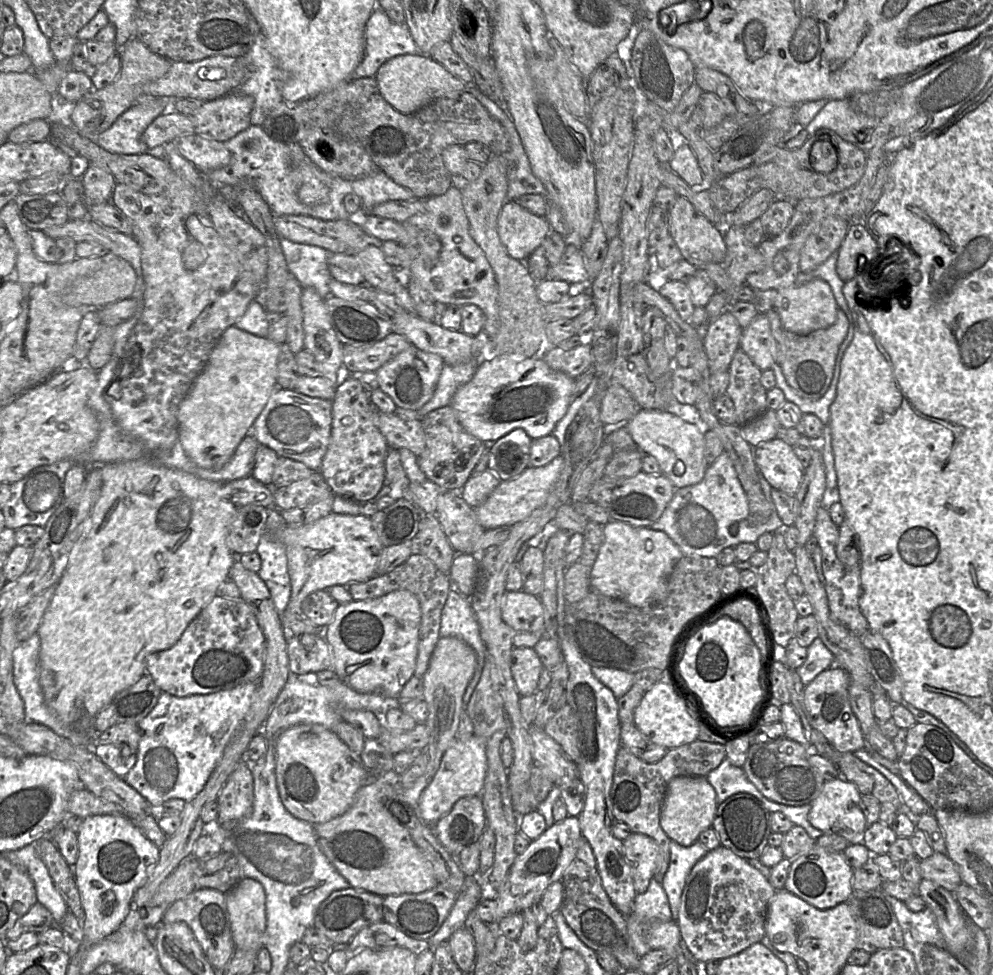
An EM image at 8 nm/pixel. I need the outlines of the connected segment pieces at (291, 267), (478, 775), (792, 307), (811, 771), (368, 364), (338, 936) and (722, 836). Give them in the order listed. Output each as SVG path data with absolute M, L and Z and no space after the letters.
M279 236L279 245L289 273L296 277L302 287L312 287L322 297L329 297L332 276L328 267L330 253L312 244L297 243Z
M475 735L466 741L456 738L445 751L432 782L421 795L417 806L418 816L424 823L434 826L460 799L481 795L486 773L487 756L483 739Z
M815 279L802 285L793 285L778 291L777 311L786 330L799 335L807 335L813 331L828 328L835 323L839 307L832 289L826 281Z
M786 737L774 742L753 744L742 768L748 780L767 799L787 806L802 806L810 804L820 794L825 782L808 761L810 751L810 747Z
M392 332L370 347L343 346L342 363L351 374L367 371L376 372L410 345L402 335Z
M349 887L334 891L319 906L314 928L327 936L336 946L345 947L362 929L383 921L384 897L363 889Z
M737 793L717 806L711 828L717 832L721 846L744 859L759 859L772 833L771 814L756 797L748 793Z

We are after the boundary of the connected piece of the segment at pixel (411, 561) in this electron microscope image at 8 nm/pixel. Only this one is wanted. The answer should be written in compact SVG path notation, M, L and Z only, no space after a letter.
M414 552L404 563L384 575L376 575L374 578L363 583L351 583L346 586L354 601L367 601L385 596L396 590L408 590L413 593L420 604L421 624L419 630L418 654L414 675L424 676L426 673L433 651L440 639L441 615L453 588L453 583L448 574L441 572L434 563L419 552Z

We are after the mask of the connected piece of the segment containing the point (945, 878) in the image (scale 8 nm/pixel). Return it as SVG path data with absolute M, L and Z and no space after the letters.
M934 852L930 857L920 860L923 879L931 880L950 892L962 883L955 864L947 854Z

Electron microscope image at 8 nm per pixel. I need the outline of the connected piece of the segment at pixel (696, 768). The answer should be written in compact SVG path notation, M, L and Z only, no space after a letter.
M694 742L668 750L656 763L647 763L626 748L620 747L615 761L613 783L610 790L611 811L615 821L629 826L633 833L641 833L655 840L659 853L654 878L662 882L670 863L670 841L660 825L660 814L669 782L678 776L706 777L726 758L725 745Z

